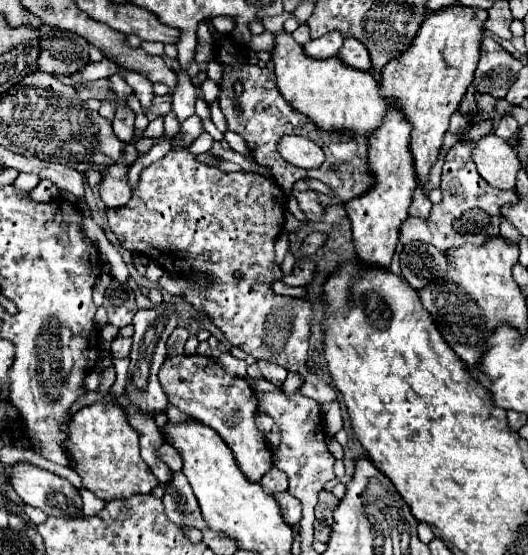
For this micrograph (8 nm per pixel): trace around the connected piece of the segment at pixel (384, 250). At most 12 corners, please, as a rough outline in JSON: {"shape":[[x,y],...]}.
{"shape":[[400,111],[368,139],[374,183],[346,203],[356,255],[390,265],[418,187]]}

